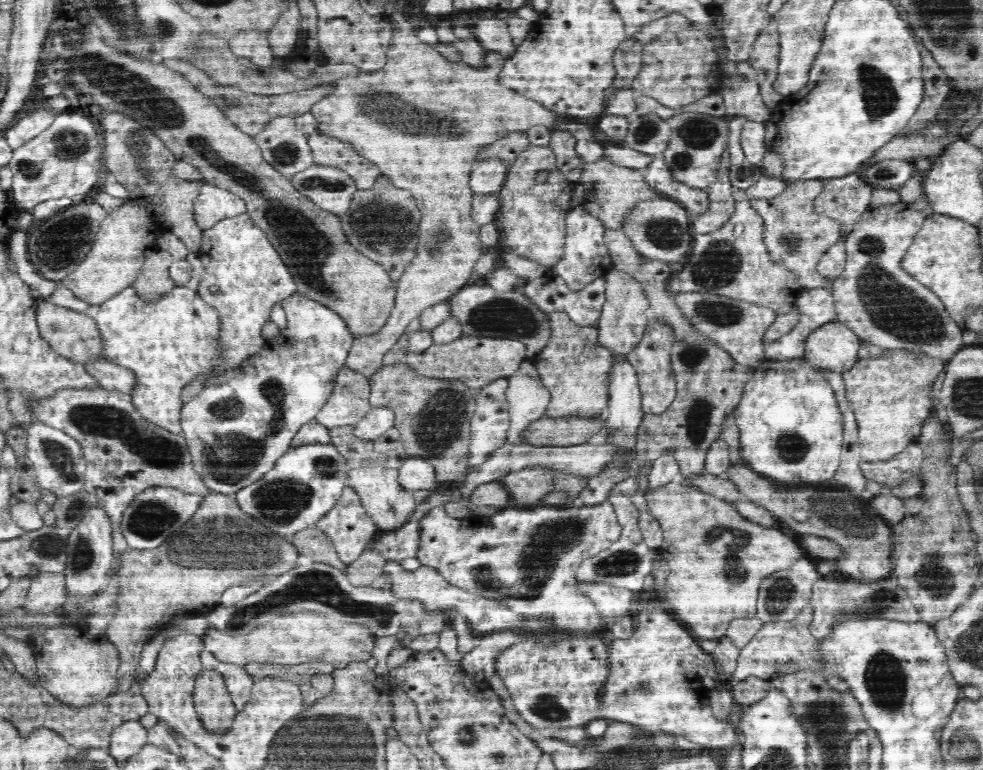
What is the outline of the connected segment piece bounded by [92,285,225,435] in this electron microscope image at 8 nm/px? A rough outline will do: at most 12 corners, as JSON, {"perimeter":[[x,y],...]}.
{"perimeter":[[175,286],[94,310],[134,408],[183,435],[182,391],[225,362],[220,315]]}

